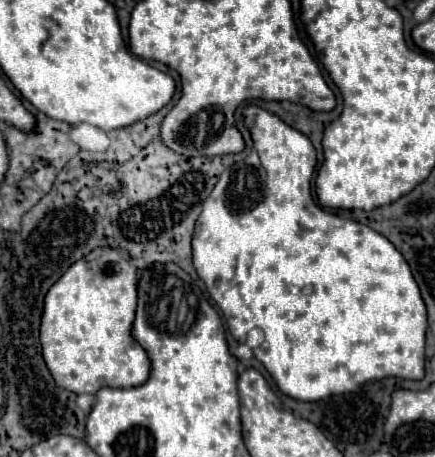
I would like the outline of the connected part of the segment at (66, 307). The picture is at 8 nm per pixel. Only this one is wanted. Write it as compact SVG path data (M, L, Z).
M97 247L85 259L73 263L49 289L41 317L41 345L45 363L59 387L79 395L97 393L101 387L137 387L149 379L151 361L131 335L137 309L137 279L137 267L127 253L111 247Z

